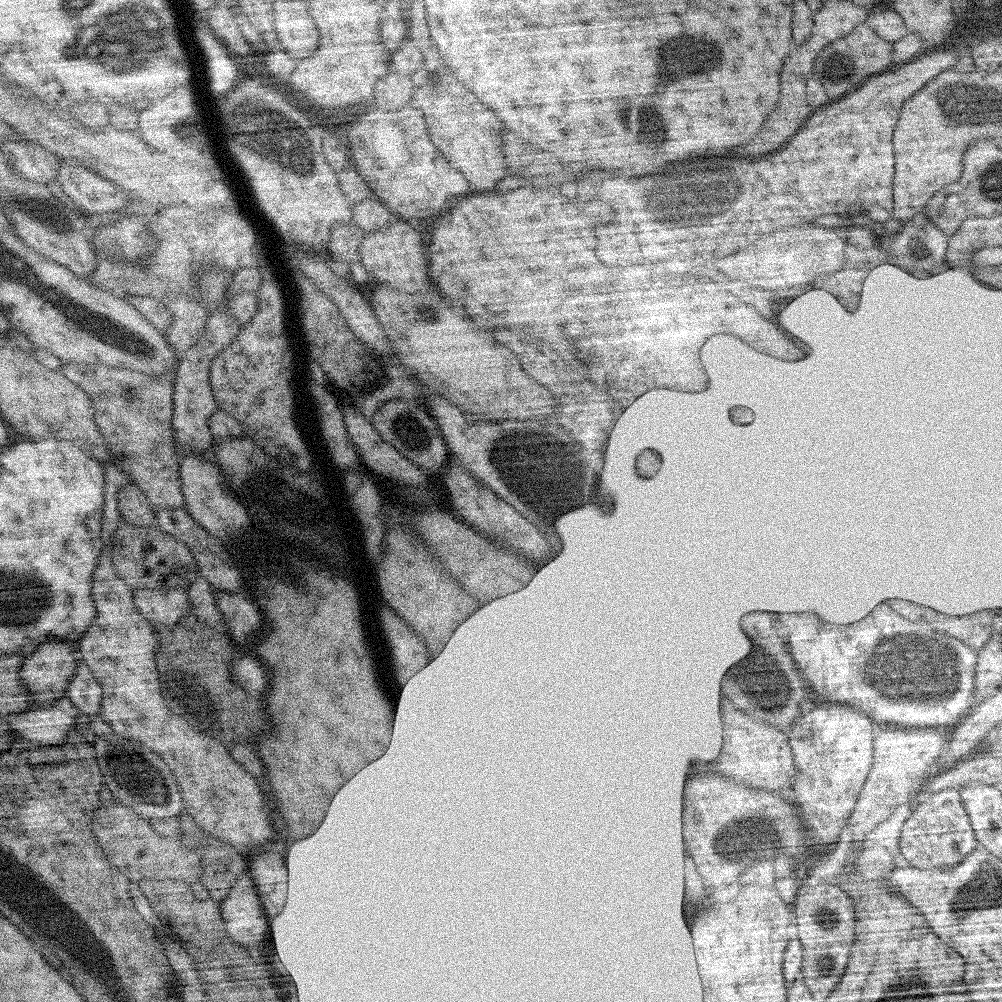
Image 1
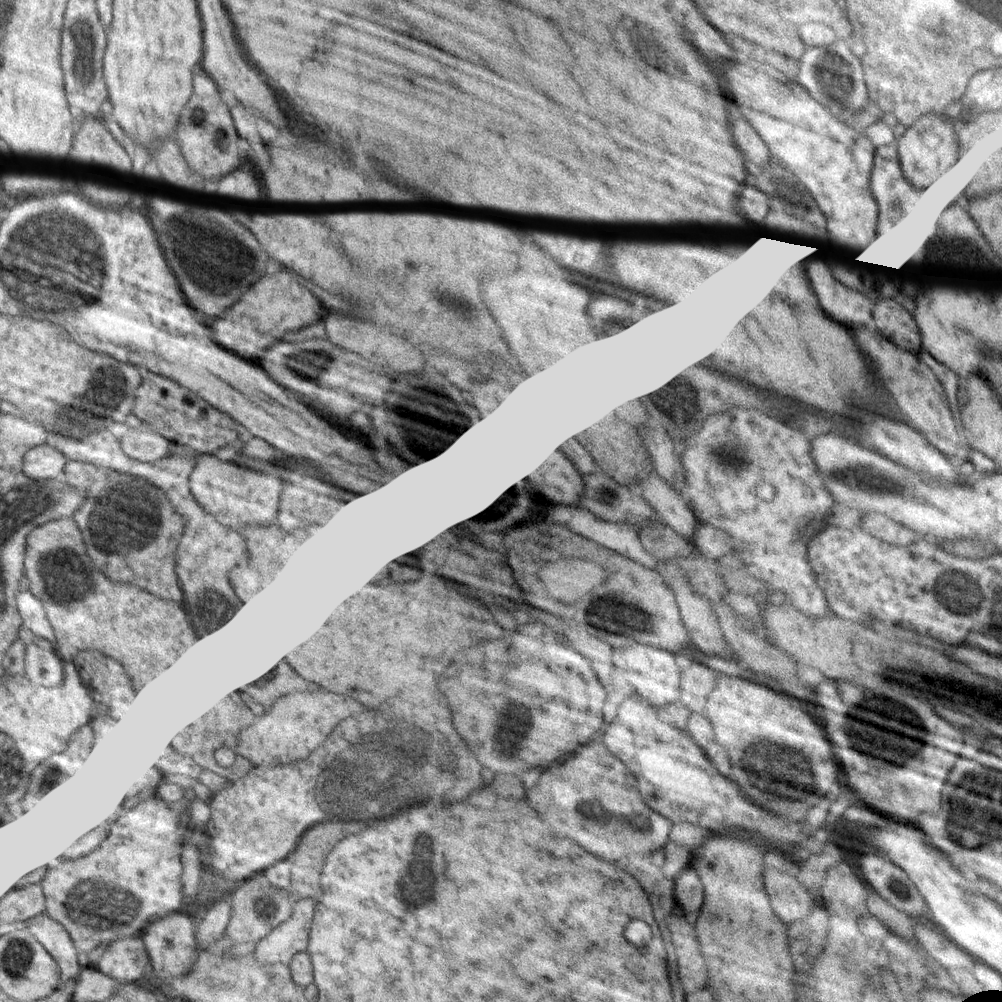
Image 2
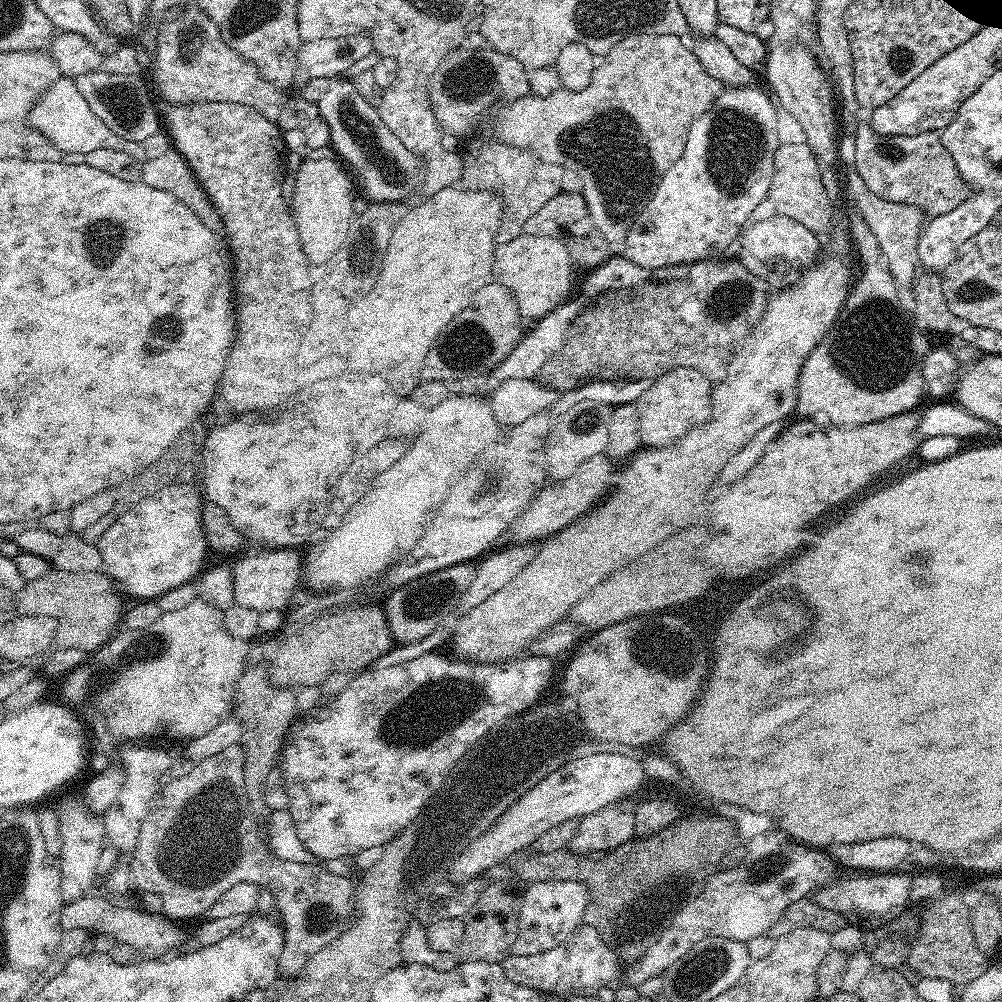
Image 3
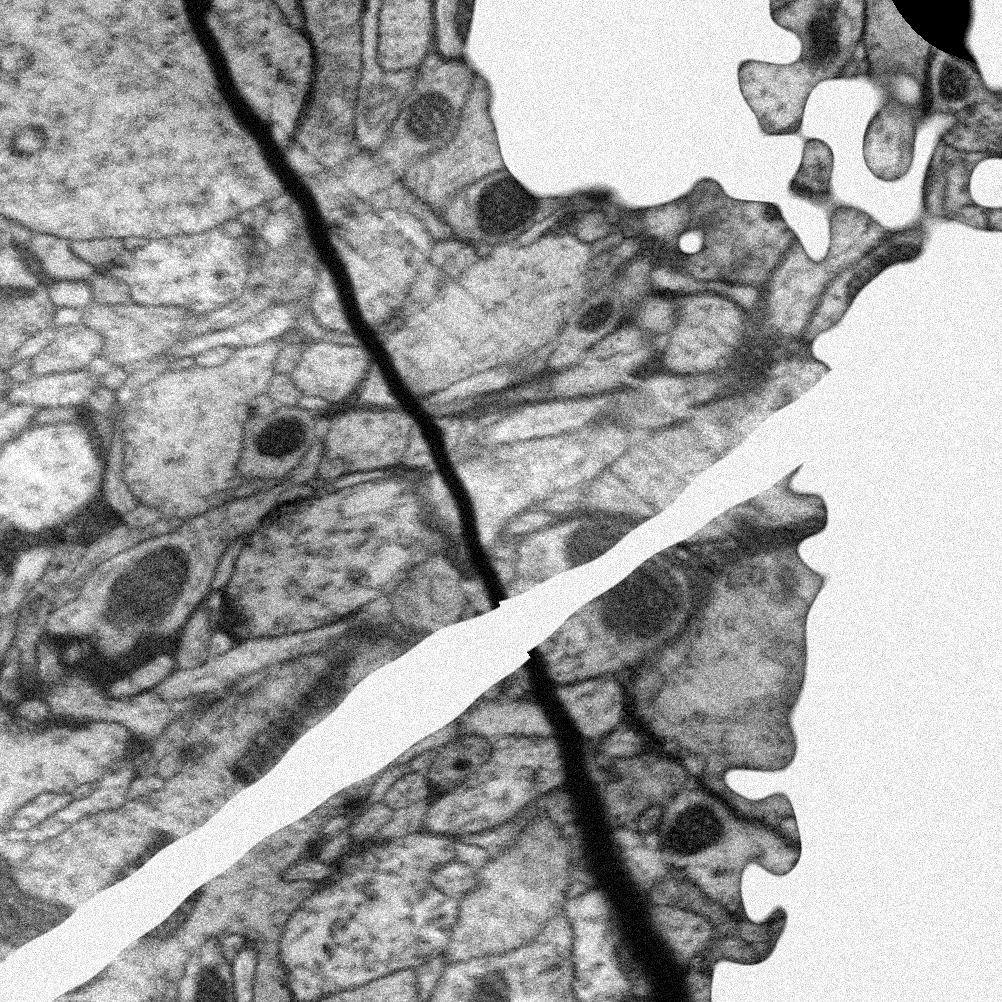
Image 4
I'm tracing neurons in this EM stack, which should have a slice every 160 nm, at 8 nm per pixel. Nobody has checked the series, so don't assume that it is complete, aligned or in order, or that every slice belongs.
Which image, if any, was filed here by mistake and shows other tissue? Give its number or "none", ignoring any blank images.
none

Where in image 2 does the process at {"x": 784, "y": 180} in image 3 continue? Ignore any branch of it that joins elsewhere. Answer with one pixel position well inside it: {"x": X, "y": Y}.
{"x": 1, "y": 42}

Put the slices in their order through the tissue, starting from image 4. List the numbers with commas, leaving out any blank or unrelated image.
4, 3, 1, 2

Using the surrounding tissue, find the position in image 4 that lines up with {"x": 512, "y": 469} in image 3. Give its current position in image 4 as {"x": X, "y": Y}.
{"x": 514, "y": 338}

